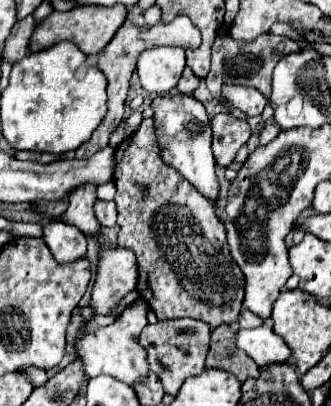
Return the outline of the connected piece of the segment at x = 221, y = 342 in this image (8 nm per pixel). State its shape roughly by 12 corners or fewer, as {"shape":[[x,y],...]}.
{"shape":[[236,328],[212,332],[206,368],[222,368],[240,382],[258,374],[234,344]]}

